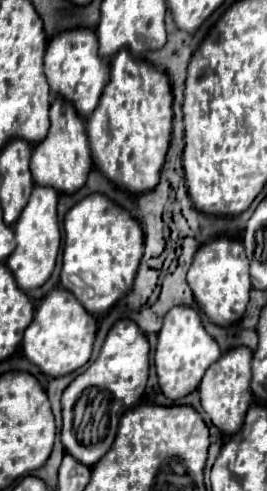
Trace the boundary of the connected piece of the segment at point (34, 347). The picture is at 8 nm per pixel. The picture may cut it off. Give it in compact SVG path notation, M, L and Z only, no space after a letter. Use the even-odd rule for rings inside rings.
M58 286L40 300L34 320L24 332L22 350L24 356L32 364L36 364L44 374L56 378L84 366L90 360L94 336L96 336L96 318L90 312L86 312L82 304L78 304L76 296L70 290Z

